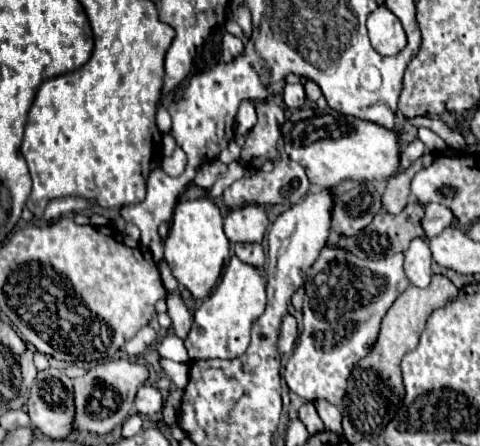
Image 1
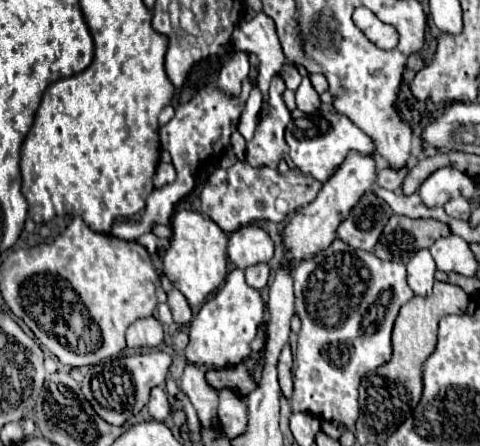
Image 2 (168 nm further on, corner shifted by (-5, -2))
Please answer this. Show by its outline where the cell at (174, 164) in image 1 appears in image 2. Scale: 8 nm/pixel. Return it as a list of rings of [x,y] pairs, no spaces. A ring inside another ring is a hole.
[[[169,162],[169,164],[159,164],[157,174],[155,174],[155,178],[153,178],[153,184],[155,184],[155,186],[165,186],[165,184],[173,182],[175,176],[177,176],[177,172],[175,172],[175,166],[173,166],[171,162]]]

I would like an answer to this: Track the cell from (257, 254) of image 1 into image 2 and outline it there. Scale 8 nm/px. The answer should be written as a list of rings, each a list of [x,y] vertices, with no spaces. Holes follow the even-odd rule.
[[[265,262],[245,268],[245,280],[249,282],[249,286],[253,286],[257,290],[263,290],[265,288],[267,278],[269,278],[269,266]]]

